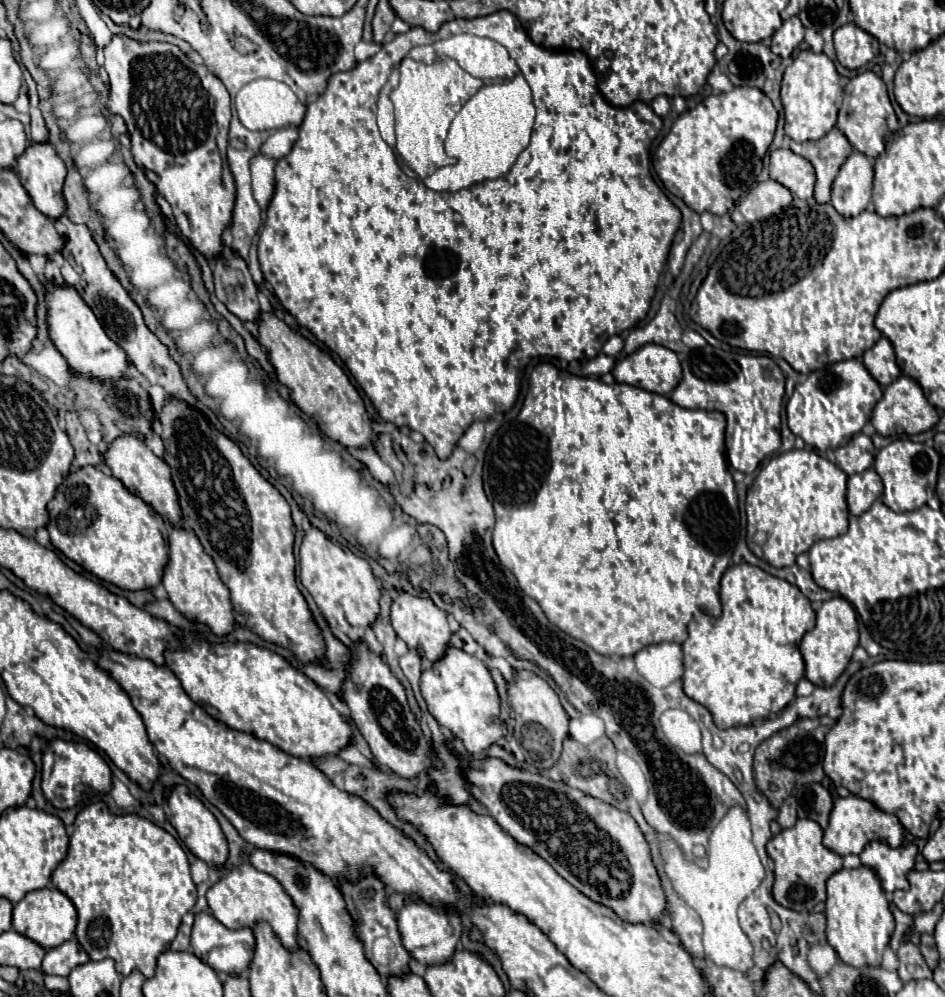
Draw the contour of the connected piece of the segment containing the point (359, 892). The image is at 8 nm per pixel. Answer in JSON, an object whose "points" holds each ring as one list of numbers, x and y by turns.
{"points":[[366,868,360,882,356,882,356,884,342,882,340,890,342,890,342,896,346,900,348,912,356,922,358,938,364,942,366,956,374,964,374,968,380,972,380,976,392,976,392,974,408,972,410,954,406,952,406,948,400,942,400,932,396,926,396,914,386,906,388,892,386,892,384,884]]}

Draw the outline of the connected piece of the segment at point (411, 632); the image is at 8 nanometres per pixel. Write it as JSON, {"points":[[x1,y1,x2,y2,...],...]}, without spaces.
{"points":[[398,592,398,598,392,602,390,618,392,618,392,628,396,630,398,638,402,638,412,650,416,650,420,658,428,658,430,662,436,662,448,650,452,630,448,626,446,612,436,608,432,600,422,600,418,596,412,596,412,594,406,594,406,592]]}

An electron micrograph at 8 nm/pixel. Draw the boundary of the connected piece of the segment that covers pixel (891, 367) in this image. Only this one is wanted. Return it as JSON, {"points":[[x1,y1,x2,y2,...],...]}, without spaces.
{"points":[[884,336,872,348,868,348,864,352,862,360,864,360,864,366,868,368,868,372,878,380,878,384,882,388,892,384,900,376,900,368,896,364,894,348,892,348,890,340]]}

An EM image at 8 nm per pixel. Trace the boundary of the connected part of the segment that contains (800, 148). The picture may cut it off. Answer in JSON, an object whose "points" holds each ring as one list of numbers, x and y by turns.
{"points":[[834,126,824,138,814,142,790,140,790,150,812,162,816,170,816,202,824,204,830,200,830,186,838,174,842,162,850,156,852,146,848,138]]}

